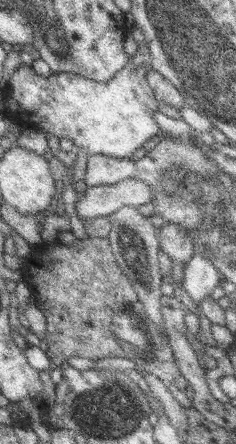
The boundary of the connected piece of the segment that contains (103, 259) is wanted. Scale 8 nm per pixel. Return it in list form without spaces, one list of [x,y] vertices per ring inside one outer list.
[[[89,237],[87,240],[77,239],[74,243],[65,246],[58,240],[50,243],[42,242],[39,246],[31,246],[31,251],[22,259],[20,269],[22,282],[31,292],[29,305],[43,305],[49,360],[56,367],[71,356],[81,356],[93,361],[105,357],[126,357],[166,386],[174,384],[179,390],[185,390],[188,382],[179,374],[176,362],[171,356],[172,350],[167,335],[147,318],[129,277],[124,275],[121,267],[116,263],[108,240]]]

